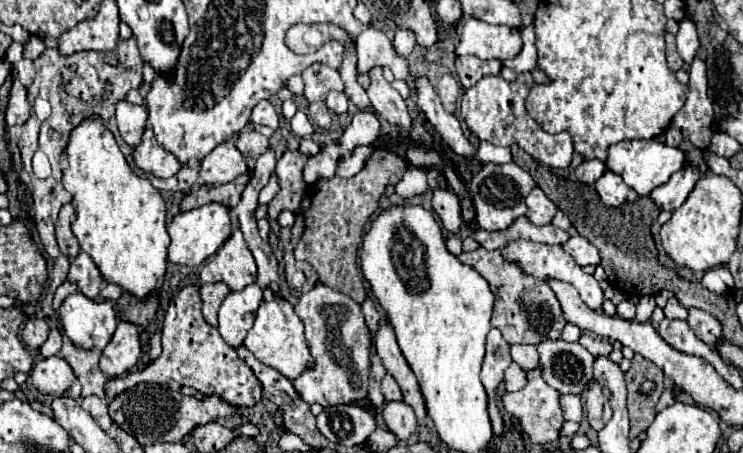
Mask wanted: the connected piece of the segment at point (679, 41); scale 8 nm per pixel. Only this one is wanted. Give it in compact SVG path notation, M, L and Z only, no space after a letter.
M682 19L680 21L680 29L676 35L676 45L678 45L678 53L686 63L692 63L700 43L698 43L698 35L696 35L696 27L690 19Z

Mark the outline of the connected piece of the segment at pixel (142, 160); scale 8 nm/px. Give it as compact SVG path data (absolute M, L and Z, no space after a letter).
M152 129L144 131L142 143L132 151L132 159L138 169L142 169L144 173L152 173L158 179L168 179L168 177L176 175L182 167L178 163L178 159L174 159L174 155L170 155L168 151L162 151L162 147L158 147Z

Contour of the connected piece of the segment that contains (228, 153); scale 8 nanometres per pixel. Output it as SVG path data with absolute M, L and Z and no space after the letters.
M222 143L218 145L210 155L202 159L200 177L206 185L218 187L234 181L238 175L246 173L246 159L236 149L234 143Z

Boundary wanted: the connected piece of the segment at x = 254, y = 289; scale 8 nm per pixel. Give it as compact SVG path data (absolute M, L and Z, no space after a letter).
M252 283L242 291L232 291L220 305L218 331L230 347L240 347L248 329L254 323L258 303L262 301L262 289Z

